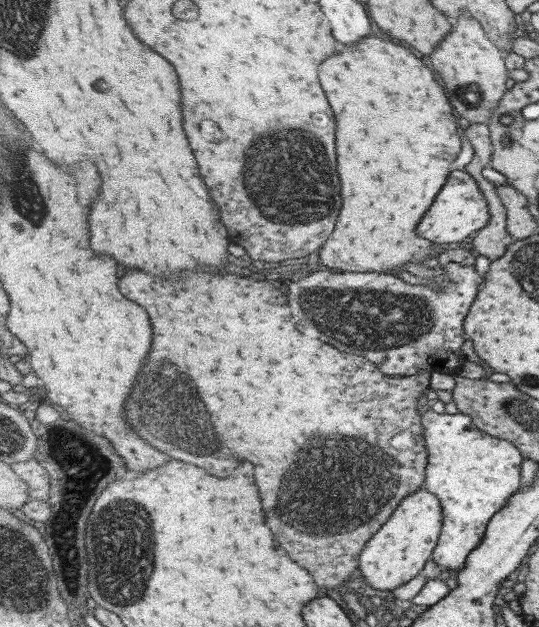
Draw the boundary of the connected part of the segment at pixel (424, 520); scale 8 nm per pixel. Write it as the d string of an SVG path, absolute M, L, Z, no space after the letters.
M425 486L408 495L382 530L362 550L360 573L367 584L388 595L393 589L421 575L439 545L443 517L443 504L439 496Z

